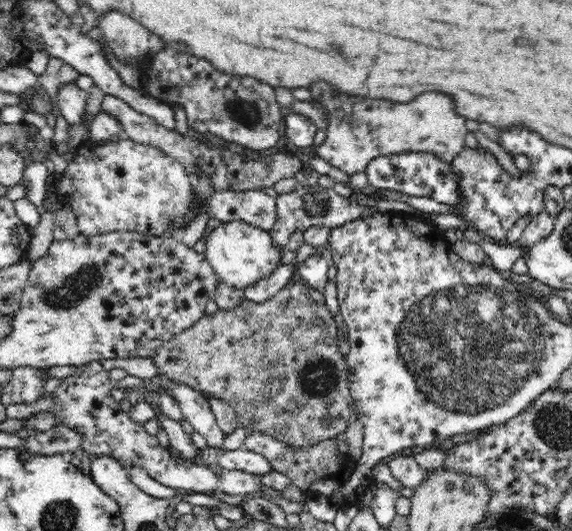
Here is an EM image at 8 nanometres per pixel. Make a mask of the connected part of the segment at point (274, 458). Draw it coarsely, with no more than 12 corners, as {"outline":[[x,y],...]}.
{"outline":[[260,431],[241,449],[301,491],[338,492],[356,465],[335,438],[296,448]]}

